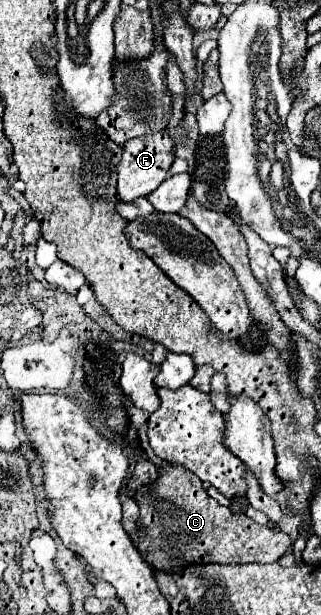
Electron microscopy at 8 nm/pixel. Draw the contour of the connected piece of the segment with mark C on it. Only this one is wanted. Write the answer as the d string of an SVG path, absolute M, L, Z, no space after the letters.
M163 462L155 482L137 486L135 502L139 506L139 520L137 520L137 532L131 536L131 540L135 542L143 560L159 572L181 572L181 570L185 570L185 566L191 566L191 564L275 562L291 546L291 538L285 532L273 530L269 526L261 526L261 524L253 522L249 516L235 514L227 506L221 506L217 500L213 500L205 492L205 488L201 486L201 480L181 464Z

